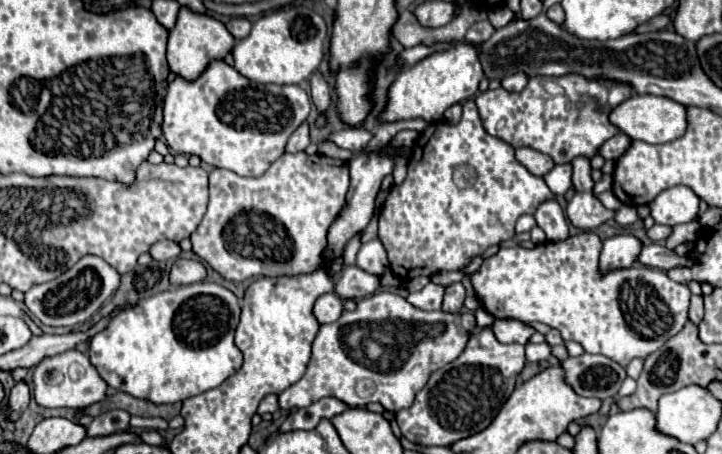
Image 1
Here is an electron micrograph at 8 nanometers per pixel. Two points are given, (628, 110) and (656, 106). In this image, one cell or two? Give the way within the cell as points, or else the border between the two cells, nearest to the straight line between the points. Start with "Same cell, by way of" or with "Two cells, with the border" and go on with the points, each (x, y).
Same cell, by way of (638, 101)

